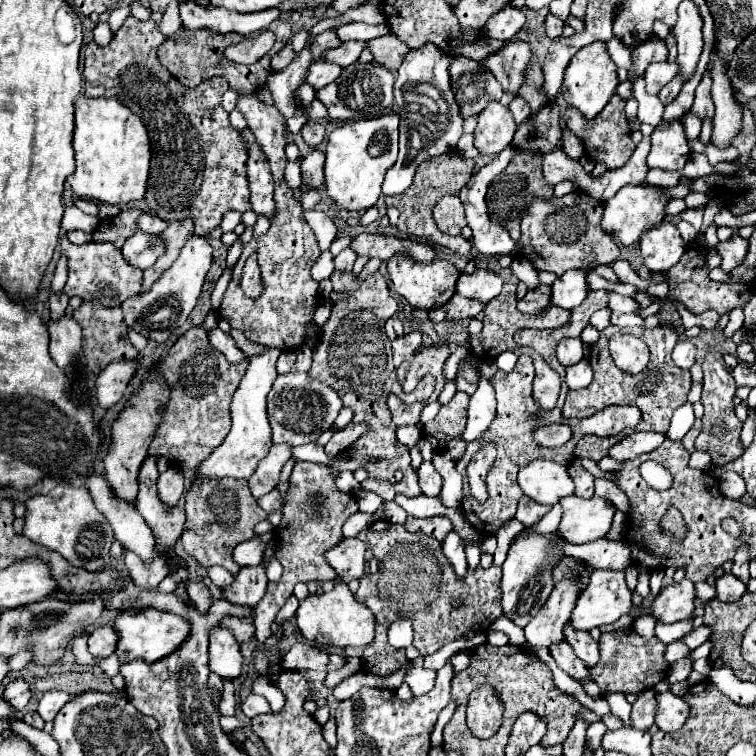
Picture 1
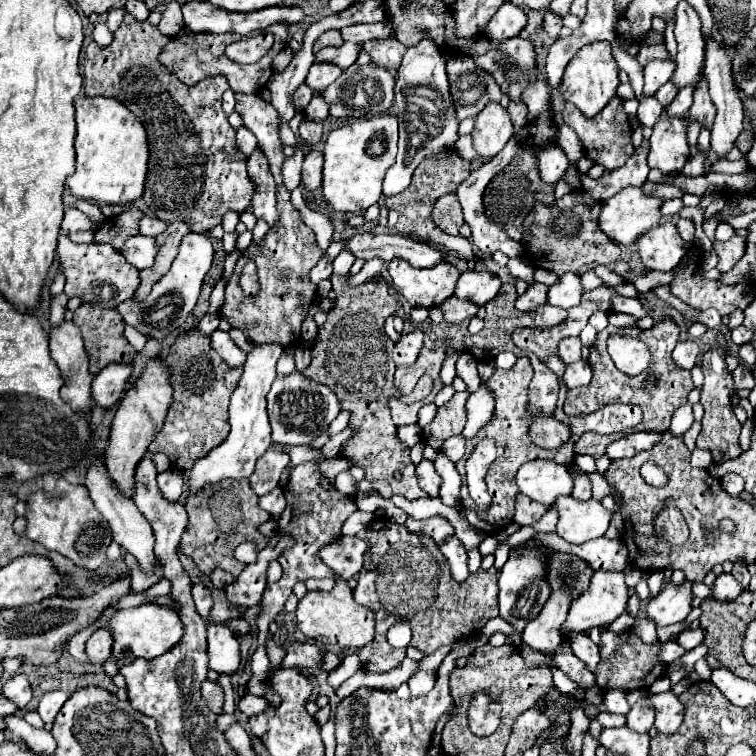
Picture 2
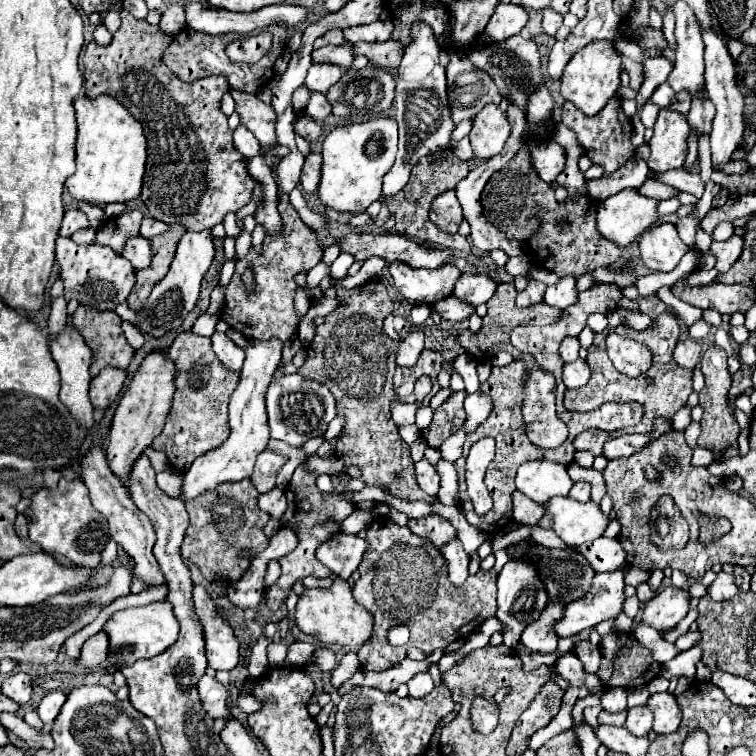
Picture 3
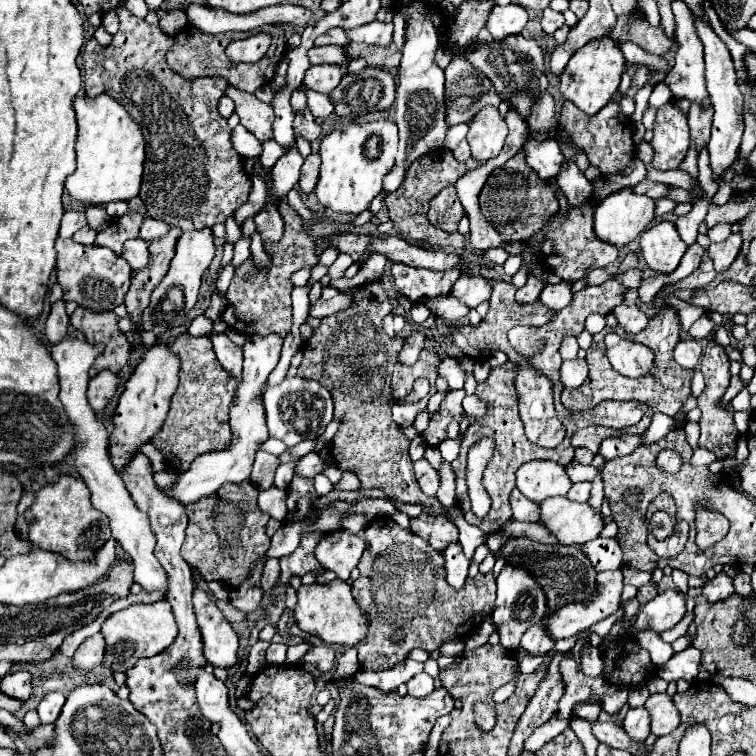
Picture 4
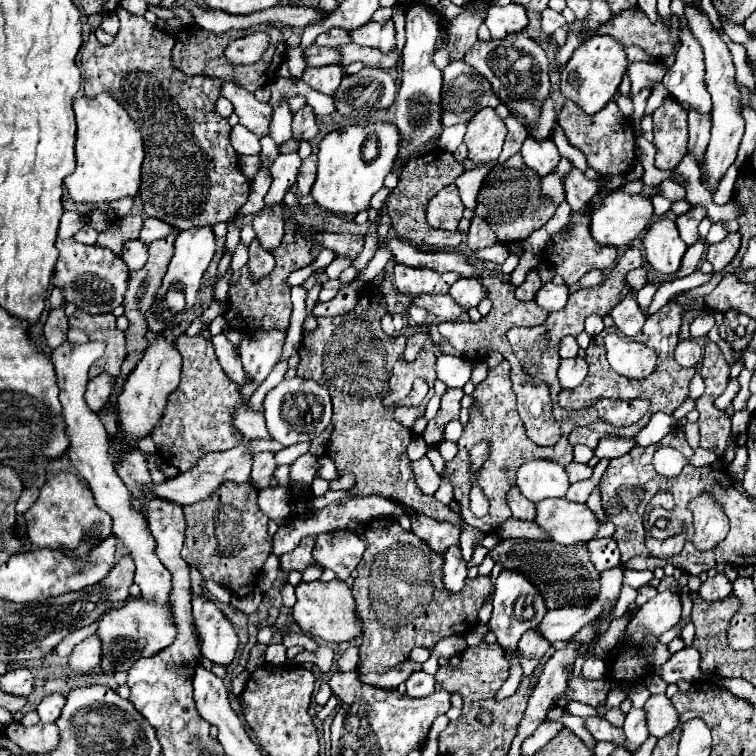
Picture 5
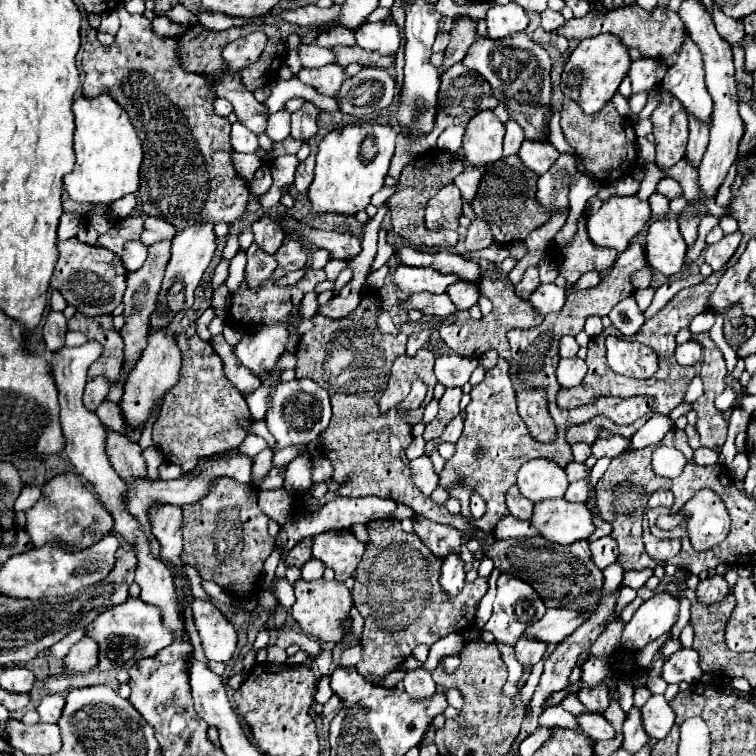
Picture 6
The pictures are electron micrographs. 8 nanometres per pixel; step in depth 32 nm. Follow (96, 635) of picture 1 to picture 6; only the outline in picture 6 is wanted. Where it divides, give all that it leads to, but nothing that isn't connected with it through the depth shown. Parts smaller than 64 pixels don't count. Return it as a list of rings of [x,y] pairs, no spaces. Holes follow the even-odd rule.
[[[92,638],[80,640],[64,658],[66,668],[72,672],[90,672],[98,666],[98,644]]]

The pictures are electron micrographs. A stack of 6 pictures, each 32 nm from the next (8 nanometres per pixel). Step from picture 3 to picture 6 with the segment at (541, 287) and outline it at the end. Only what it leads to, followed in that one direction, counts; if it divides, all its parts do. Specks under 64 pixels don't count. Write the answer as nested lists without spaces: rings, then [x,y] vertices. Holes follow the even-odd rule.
[[[528,268],[526,274],[524,274],[524,280],[520,284],[516,284],[516,296],[528,300],[528,296],[540,286],[540,280],[538,280],[538,268]]]

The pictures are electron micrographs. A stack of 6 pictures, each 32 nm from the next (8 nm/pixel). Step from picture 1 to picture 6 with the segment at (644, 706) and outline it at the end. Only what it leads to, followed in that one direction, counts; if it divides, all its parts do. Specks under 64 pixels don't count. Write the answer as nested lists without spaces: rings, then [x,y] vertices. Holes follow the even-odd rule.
[[[632,708],[628,712],[628,716],[624,720],[622,734],[624,734],[622,748],[628,750],[630,754],[636,754],[644,744],[648,744],[648,734],[644,732],[644,724],[640,720],[640,710],[638,708]]]

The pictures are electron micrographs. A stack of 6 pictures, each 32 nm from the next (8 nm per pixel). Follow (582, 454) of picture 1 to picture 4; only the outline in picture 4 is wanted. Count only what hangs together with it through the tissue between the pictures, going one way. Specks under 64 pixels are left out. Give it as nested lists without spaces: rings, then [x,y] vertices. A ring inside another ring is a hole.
[[[598,426],[584,428],[572,436],[572,446],[574,448],[588,448],[592,454],[596,454],[606,436],[610,436],[610,432],[606,432],[606,428],[598,428]]]

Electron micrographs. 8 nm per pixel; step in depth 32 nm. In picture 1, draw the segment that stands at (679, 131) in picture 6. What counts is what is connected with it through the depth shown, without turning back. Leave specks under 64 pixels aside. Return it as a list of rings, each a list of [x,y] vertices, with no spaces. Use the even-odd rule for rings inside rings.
[[[662,124],[652,132],[652,150],[648,154],[648,168],[682,170],[690,156],[690,148],[684,136],[682,124]]]

